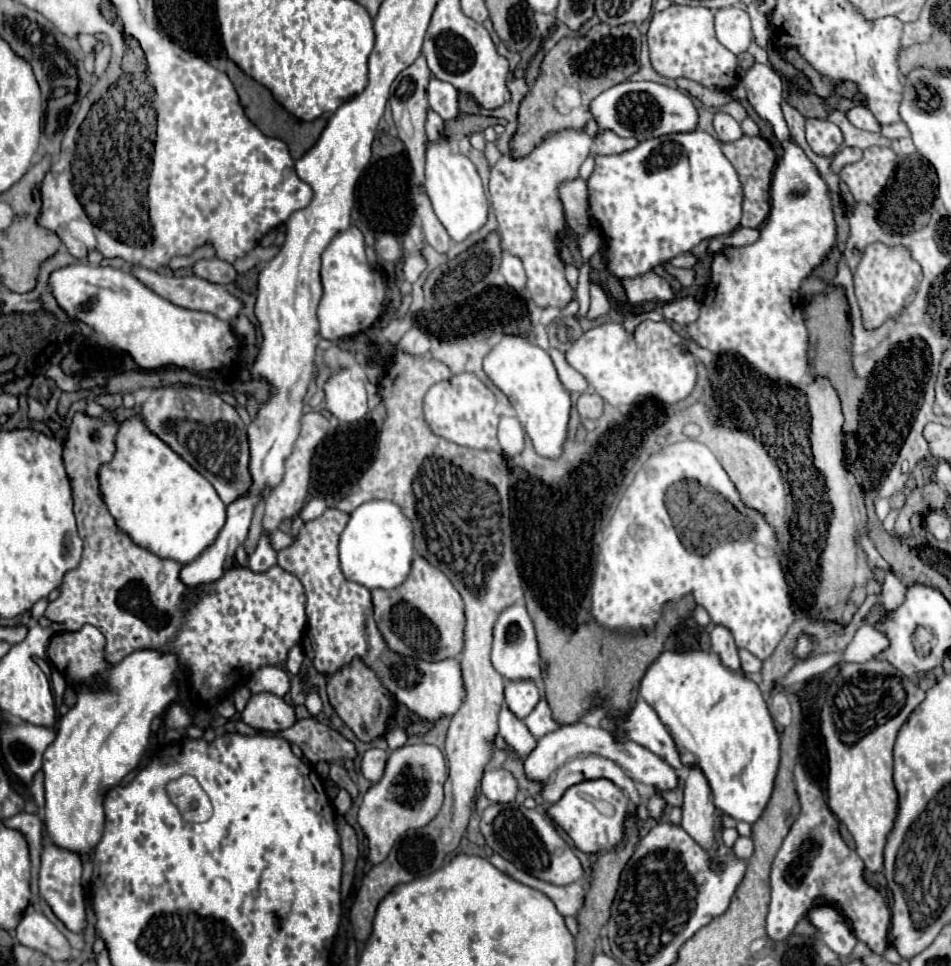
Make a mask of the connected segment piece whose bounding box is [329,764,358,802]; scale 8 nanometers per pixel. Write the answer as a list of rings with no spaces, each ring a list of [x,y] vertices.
[[[331,764],[329,777],[332,781],[334,781],[337,785],[343,786],[340,788],[346,789],[352,797],[352,801],[356,801],[358,796],[358,789],[356,784],[349,777],[347,771],[344,769],[342,765]]]

